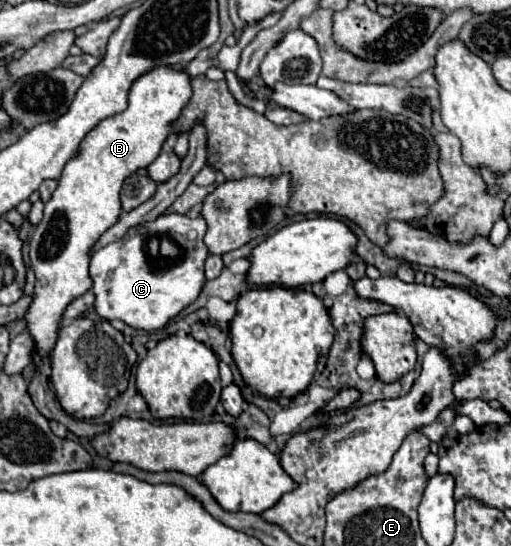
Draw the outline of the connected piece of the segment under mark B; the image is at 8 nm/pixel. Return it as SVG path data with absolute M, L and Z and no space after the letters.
M155 67L149 73L141 75L131 91L129 91L129 105L125 111L103 119L83 141L81 145L81 153L79 157L73 157L65 169L63 175L59 179L59 185L51 197L49 203L45 203L45 215L41 219L41 223L35 227L35 233L31 237L31 245L29 245L29 259L31 259L31 267L35 271L37 283L35 283L35 299L25 315L27 321L27 329L31 333L31 337L37 341L37 361L35 365L41 369L43 367L43 357L51 353L55 341L57 341L57 327L61 323L61 315L63 309L75 299L81 297L83 293L87 293L91 289L91 277L89 277L89 249L91 245L111 227L115 225L119 213L121 213L121 205L119 205L119 191L121 185L125 181L125 177L129 177L131 173L135 173L137 169L145 169L151 161L155 161L155 157L159 155L159 149L163 145L163 141L171 135L171 121L175 121L179 117L179 113L183 111L183 105L187 105L187 101L191 99L191 79L173 67Z

